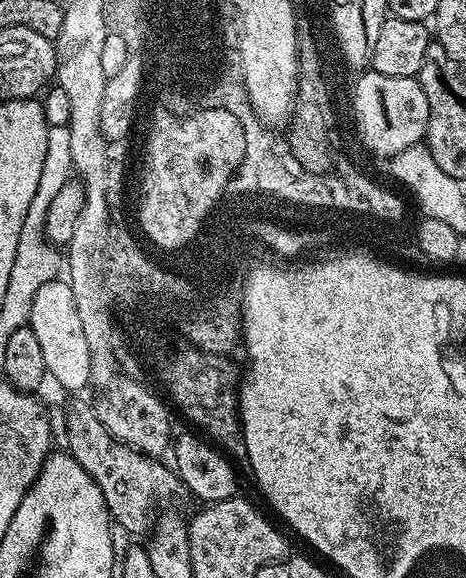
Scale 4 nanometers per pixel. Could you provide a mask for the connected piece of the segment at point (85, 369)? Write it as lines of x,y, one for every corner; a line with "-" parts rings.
56,279
43,283
39,291
35,293
28,326
31,331
35,331
35,335
39,338
45,372
52,380
54,377
65,389
81,389
85,384
90,384
91,366
87,340
68,280

